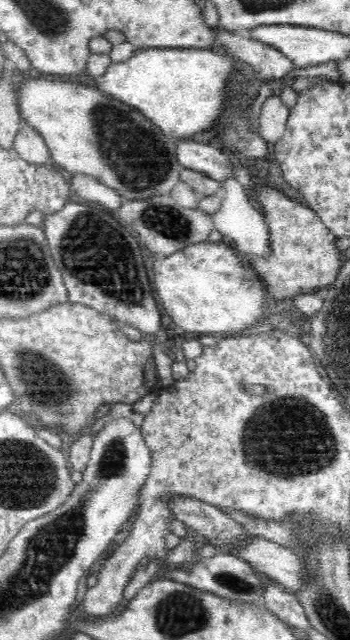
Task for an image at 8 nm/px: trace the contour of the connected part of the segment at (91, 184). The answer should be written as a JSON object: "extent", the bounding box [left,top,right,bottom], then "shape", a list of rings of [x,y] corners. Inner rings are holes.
{"extent":[71,174,122,211],"shape":[[[74,174],[71,180],[72,193],[76,194],[81,201],[90,203],[94,201],[95,205],[102,205],[102,207],[108,207],[108,209],[114,209],[117,211],[122,205],[120,201],[120,195],[113,191],[105,184],[98,182],[94,177],[85,174]]]}

